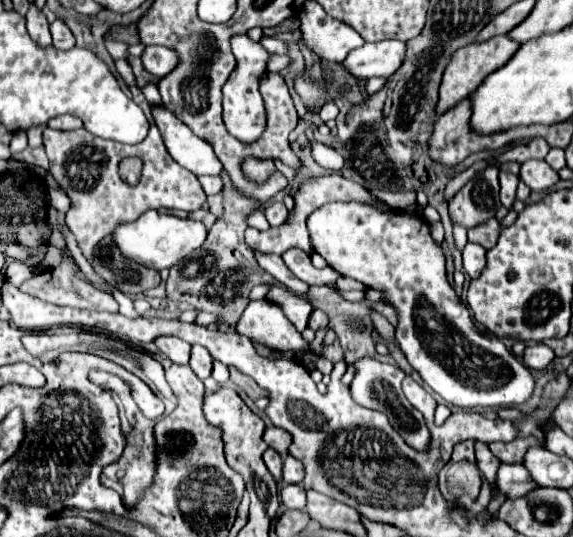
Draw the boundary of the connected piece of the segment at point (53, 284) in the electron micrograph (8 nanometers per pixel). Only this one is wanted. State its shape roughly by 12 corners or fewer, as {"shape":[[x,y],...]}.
{"shape":[[66,258],[20,290],[56,306],[118,312],[114,296],[78,280]]}

